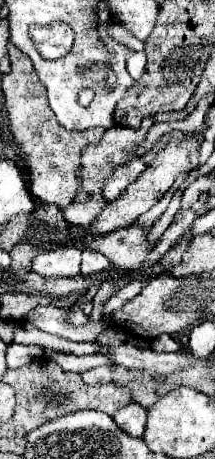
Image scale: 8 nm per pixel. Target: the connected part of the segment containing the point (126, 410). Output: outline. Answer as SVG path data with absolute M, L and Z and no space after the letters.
M139 403L133 405L125 405L123 409L119 409L115 413L115 423L121 431L125 431L129 437L143 437L143 429L145 429L145 419L147 419L147 411L145 407L141 407Z

